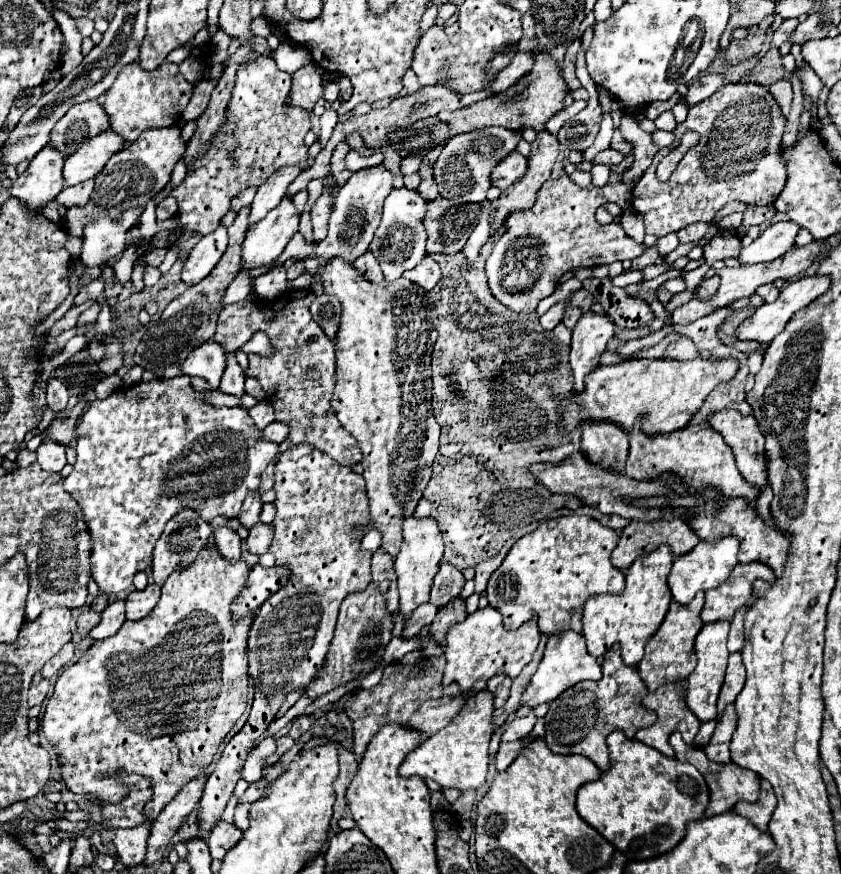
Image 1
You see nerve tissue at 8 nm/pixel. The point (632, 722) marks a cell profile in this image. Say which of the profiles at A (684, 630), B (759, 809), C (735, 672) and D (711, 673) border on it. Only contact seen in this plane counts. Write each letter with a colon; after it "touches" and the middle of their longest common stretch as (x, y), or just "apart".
A: touches (642, 679)
B: apart
C: apart
D: apart

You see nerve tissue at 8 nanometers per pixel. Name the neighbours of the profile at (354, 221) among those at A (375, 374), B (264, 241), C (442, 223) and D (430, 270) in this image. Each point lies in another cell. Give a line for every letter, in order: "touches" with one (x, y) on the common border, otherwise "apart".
A: touches (341, 260)
B: touches (284, 248)
C: apart
D: apart

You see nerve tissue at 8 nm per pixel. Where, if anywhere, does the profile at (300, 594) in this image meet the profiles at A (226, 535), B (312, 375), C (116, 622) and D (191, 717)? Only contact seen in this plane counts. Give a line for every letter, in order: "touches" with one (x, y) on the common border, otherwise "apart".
A: apart
B: touches (319, 450)
C: apart
D: touches (246, 650)

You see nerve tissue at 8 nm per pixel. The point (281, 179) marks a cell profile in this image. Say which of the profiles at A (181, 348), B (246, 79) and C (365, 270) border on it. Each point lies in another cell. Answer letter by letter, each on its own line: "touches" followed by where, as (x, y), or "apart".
A: touches (249, 215)
B: touches (280, 168)
C: apart

